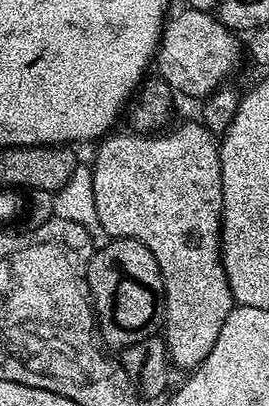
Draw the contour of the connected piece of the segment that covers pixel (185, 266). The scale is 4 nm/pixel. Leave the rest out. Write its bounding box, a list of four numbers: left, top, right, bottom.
[92,122,234,369]

